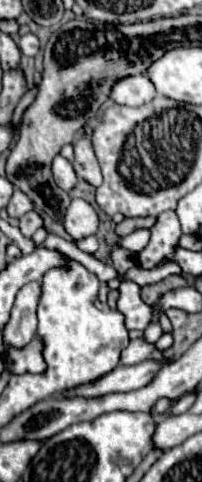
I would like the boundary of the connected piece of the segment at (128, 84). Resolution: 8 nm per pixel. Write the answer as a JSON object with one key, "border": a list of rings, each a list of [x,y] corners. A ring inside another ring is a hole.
{"border":[[[141,74],[141,76],[129,76],[117,82],[113,86],[111,100],[125,106],[143,106],[143,104],[149,104],[155,96],[157,96],[155,84],[151,84],[151,80],[147,80],[147,76]]]}

